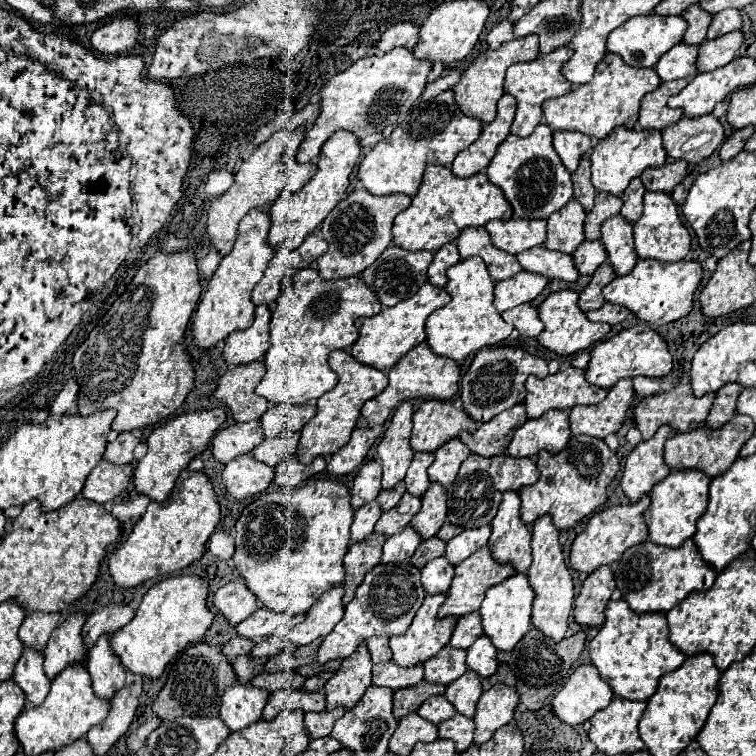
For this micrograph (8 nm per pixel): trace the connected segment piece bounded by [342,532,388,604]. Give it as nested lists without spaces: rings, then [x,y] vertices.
[[[372,532],[366,540],[360,540],[360,542],[354,542],[346,556],[344,556],[344,566],[346,566],[346,578],[344,578],[344,598],[342,602],[348,604],[354,594],[356,594],[356,588],[360,586],[360,582],[364,580],[364,574],[368,570],[372,570],[376,564],[380,564],[382,560],[382,546],[386,542],[386,534],[378,534],[378,532]]]

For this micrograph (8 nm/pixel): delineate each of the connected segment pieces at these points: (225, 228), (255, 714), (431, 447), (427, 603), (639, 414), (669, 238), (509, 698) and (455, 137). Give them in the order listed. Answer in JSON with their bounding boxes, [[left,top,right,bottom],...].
[[208,126,318,254],[220,684,268,732],[410,400,478,452],[390,594,458,666],[634,384,716,440],[634,192,692,262],[474,682,520,744],[358,90,482,196]]

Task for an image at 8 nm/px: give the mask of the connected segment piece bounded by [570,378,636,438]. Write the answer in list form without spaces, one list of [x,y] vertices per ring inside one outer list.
[[[620,380],[610,390],[606,400],[590,406],[574,406],[570,410],[570,430],[572,434],[588,434],[596,438],[606,438],[612,432],[618,432],[624,424],[626,412],[634,402],[632,380]]]

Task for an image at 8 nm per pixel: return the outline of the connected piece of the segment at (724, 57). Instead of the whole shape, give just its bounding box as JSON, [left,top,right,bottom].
[698,30,744,72]

